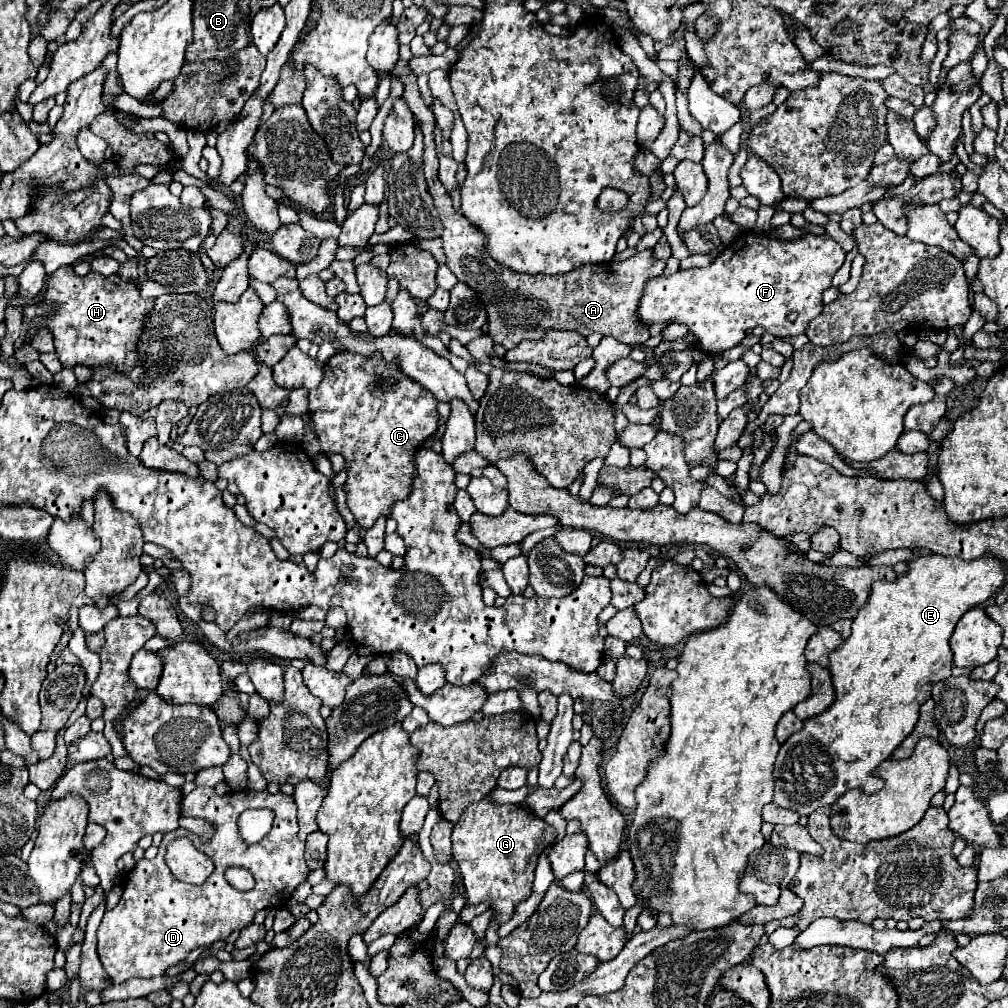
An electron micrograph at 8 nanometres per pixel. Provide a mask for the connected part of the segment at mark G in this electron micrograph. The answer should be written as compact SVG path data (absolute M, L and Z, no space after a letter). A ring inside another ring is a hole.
M486 798L470 806L452 830L452 858L460 866L466 906L488 902L492 922L508 922L516 906L530 896L536 860L542 848L554 838L556 832L552 826L548 826L542 818L524 812L524 808L516 804L496 806Z

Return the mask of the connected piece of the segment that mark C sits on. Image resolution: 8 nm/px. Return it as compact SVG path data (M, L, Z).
M352 352L334 354L324 366L324 380L320 388L310 392L310 418L316 428L322 450L338 452L346 458L348 480L344 482L348 508L354 514L354 520L362 528L370 528L376 522L376 516L388 516L388 508L410 492L410 482L414 474L414 454L422 442L436 432L438 426L438 400L424 386L406 378L402 372L394 370L384 360L374 360L372 356L356 356Z

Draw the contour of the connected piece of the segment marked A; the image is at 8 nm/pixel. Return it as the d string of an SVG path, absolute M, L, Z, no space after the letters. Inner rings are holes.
M398 60L394 74L398 74L406 86L404 100L420 120L424 128L424 176L428 190L434 198L434 206L442 222L442 242L446 254L446 266L456 274L460 282L470 286L486 306L488 314L488 334L494 342L502 344L506 350L516 348L522 340L540 340L548 330L574 330L582 336L592 332L604 332L614 336L622 344L642 344L650 338L648 326L638 320L638 306L644 294L646 282L662 274L666 262L654 260L652 248L636 252L622 262L604 262L604 264L584 264L572 272L560 276L548 274L526 274L512 270L496 262L488 252L484 252L484 234L468 224L468 220L454 210L450 196L444 192L438 180L438 156L434 150L434 114L426 108L414 74L408 70L406 60Z

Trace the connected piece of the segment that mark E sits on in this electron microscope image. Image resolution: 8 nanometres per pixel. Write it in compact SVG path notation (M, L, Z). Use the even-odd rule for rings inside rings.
M926 554L926 556L920 556L920 558L914 558L910 564L908 564L908 572L904 576L898 576L894 582L876 582L872 586L872 594L866 602L866 606L862 608L862 612L854 618L854 624L852 624L852 634L840 644L840 648L836 648L832 654L830 654L830 674L832 674L832 686L834 686L834 692L836 692L836 698L834 702L822 712L822 714L816 714L808 720L804 720L804 728L796 734L792 734L786 742L782 742L780 746L780 752L778 752L778 758L776 758L776 764L774 764L774 804L780 806L780 808L786 808L786 810L794 810L796 814L800 816L810 816L816 808L822 808L822 806L830 806L834 804L844 792L852 790L852 788L858 788L866 794L874 794L878 792L884 784L882 784L882 778L876 776L876 768L896 750L896 746L914 730L916 722L918 722L918 716L920 716L920 706L930 698L932 694L932 684L944 680L950 676L950 670L952 670L952 650L948 646L948 640L954 632L954 626L956 622L974 606L986 602L992 594L996 594L996 590L1006 582L1006 570L1004 570L1004 564L1000 558L996 556L990 556L990 554L984 554L982 558L976 558L976 560L962 560L962 558L946 558L946 556L940 556L940 554Z

